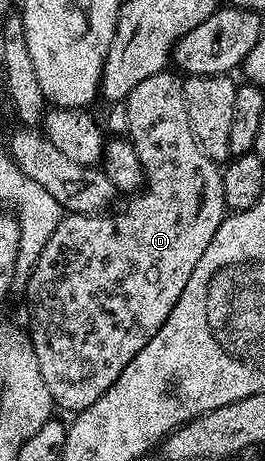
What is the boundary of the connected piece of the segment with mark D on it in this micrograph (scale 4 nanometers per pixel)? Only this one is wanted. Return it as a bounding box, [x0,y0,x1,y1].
[24,71,228,415]

